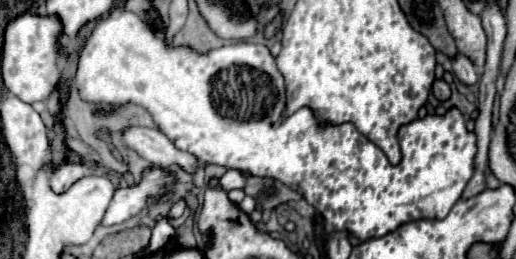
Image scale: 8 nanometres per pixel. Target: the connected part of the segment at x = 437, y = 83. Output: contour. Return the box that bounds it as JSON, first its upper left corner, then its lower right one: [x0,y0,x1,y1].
[432,80,450,100]

